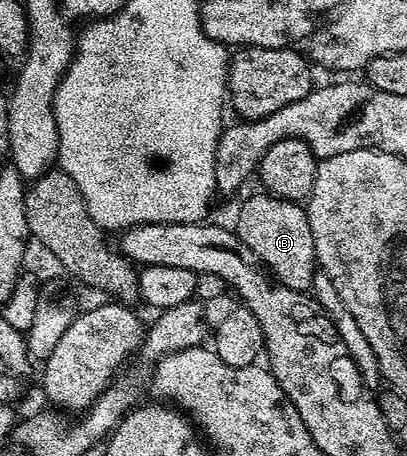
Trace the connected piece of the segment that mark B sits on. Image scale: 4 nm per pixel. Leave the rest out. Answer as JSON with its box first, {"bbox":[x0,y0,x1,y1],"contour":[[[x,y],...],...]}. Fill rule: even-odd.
{"bbox":[237,194,317,292],"contour":[[[270,194],[251,196],[239,212],[237,235],[253,254],[289,290],[307,292],[317,271],[313,230],[309,226],[306,207],[293,200],[282,200]]]}

